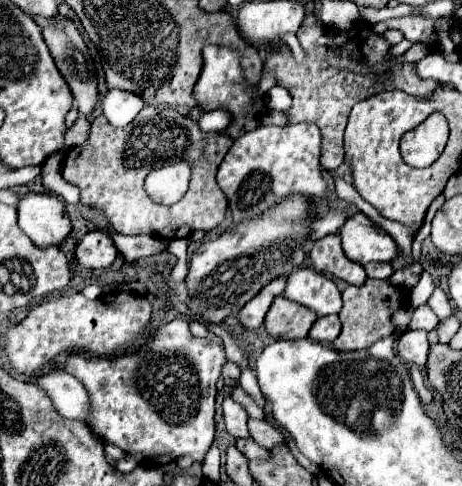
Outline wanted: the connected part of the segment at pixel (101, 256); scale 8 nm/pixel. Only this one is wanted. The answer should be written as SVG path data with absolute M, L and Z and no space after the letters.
M95 229L81 237L75 247L75 259L87 269L105 269L117 257L117 249L107 231Z

